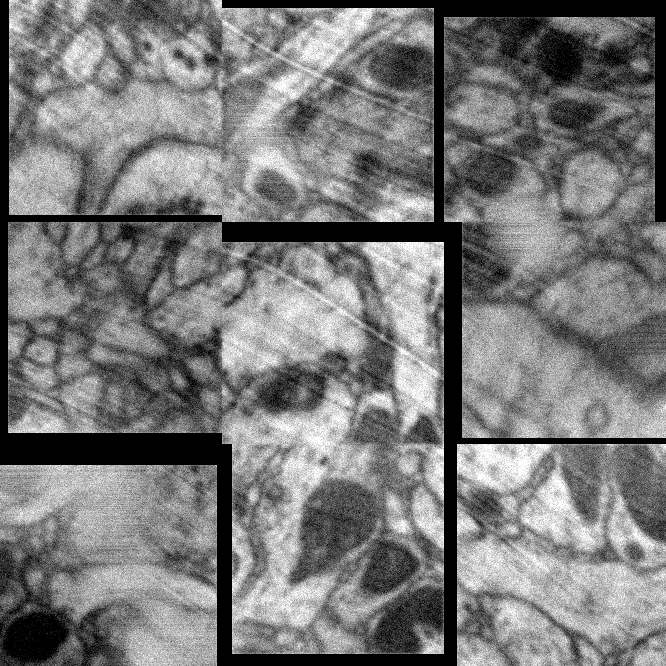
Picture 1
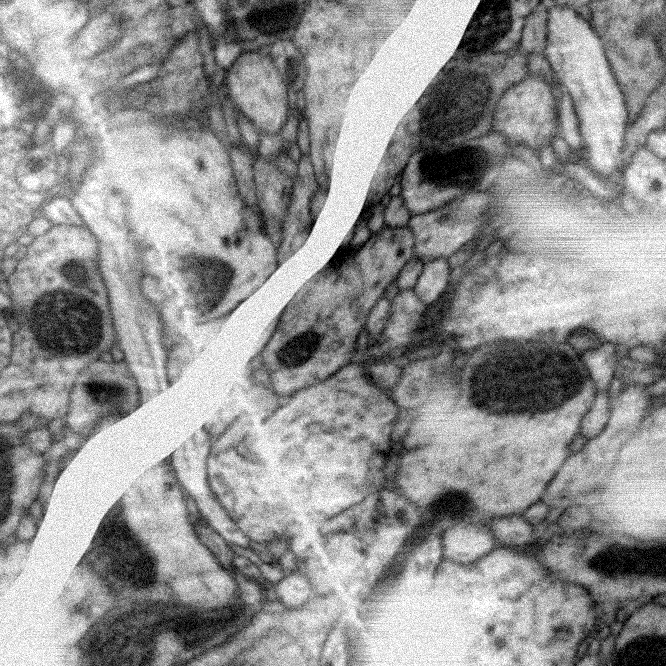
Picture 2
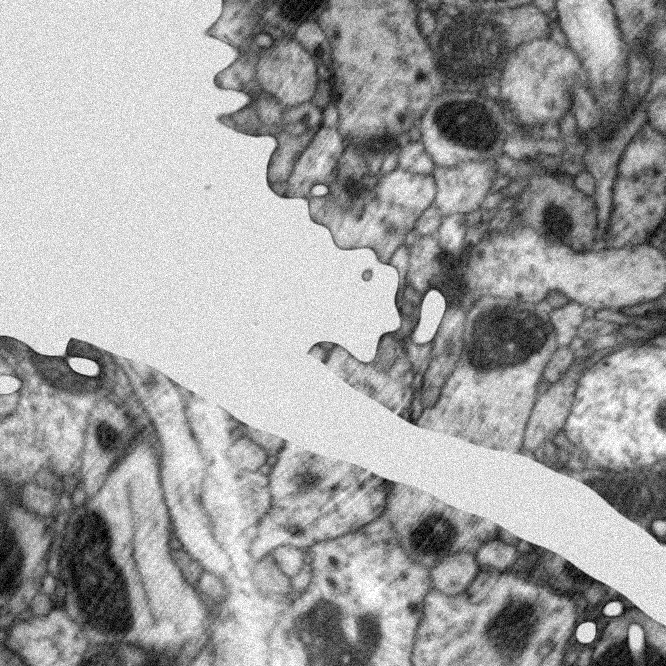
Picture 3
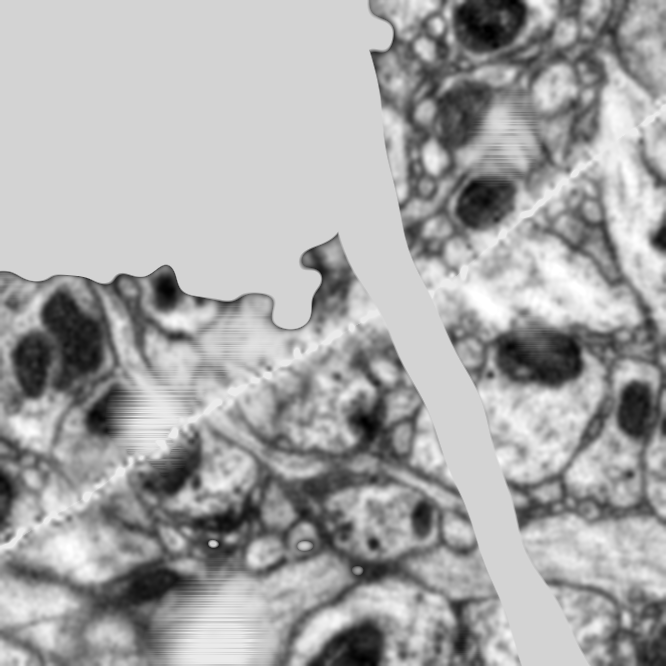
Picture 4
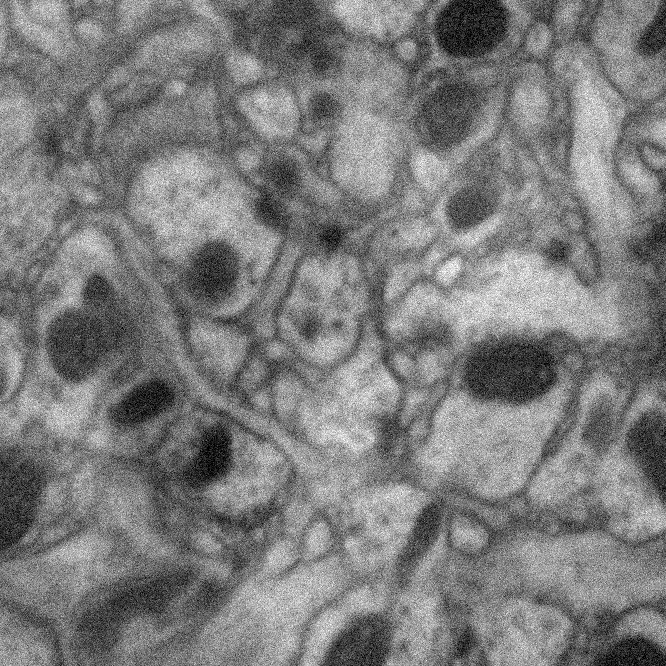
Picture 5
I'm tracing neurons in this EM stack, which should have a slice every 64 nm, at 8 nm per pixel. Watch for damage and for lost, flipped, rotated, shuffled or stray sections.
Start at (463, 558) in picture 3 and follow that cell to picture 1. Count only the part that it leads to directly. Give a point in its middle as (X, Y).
(463, 523)

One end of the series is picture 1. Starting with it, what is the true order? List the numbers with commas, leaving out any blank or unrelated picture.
1, 4, 5, 2, 3

